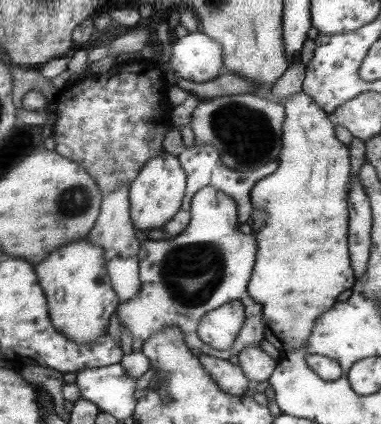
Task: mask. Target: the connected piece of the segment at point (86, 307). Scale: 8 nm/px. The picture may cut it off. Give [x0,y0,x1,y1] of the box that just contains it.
[35,238,120,345]

